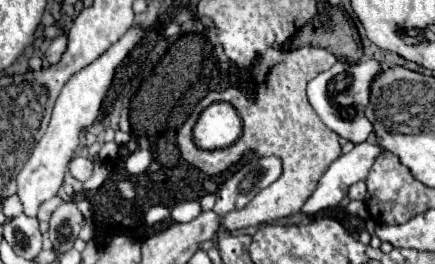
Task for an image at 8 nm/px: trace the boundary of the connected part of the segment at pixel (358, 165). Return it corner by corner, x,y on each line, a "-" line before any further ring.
360,142
356,144
350,152
342,154
338,160
332,162
332,166
326,170
322,176
318,188
314,194
304,202
302,212
308,216
324,210
338,206
342,198
348,194
350,184
366,180
366,172
374,164
374,160
384,152
376,142

